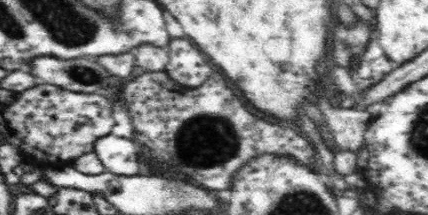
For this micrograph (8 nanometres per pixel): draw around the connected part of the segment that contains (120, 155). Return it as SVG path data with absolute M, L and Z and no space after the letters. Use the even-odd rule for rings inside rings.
M111 133L98 139L93 149L106 172L126 177L132 177L141 171L139 151L136 140L116 137Z

